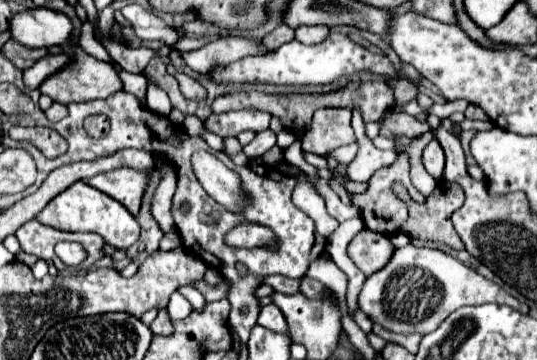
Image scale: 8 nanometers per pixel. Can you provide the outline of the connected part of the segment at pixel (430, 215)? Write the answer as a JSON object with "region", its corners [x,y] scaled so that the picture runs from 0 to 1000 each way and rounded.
{"region":[[[816,519],[804,531],[793,564],[764,564],[760,569],[760,608],[749,619],[749,642],[760,658],[775,664],[801,664],[801,669],[823,669],[834,686],[857,697],[864,692],[860,664],[842,631],[838,597],[860,575],[864,564],[864,531],[857,519]]]}

